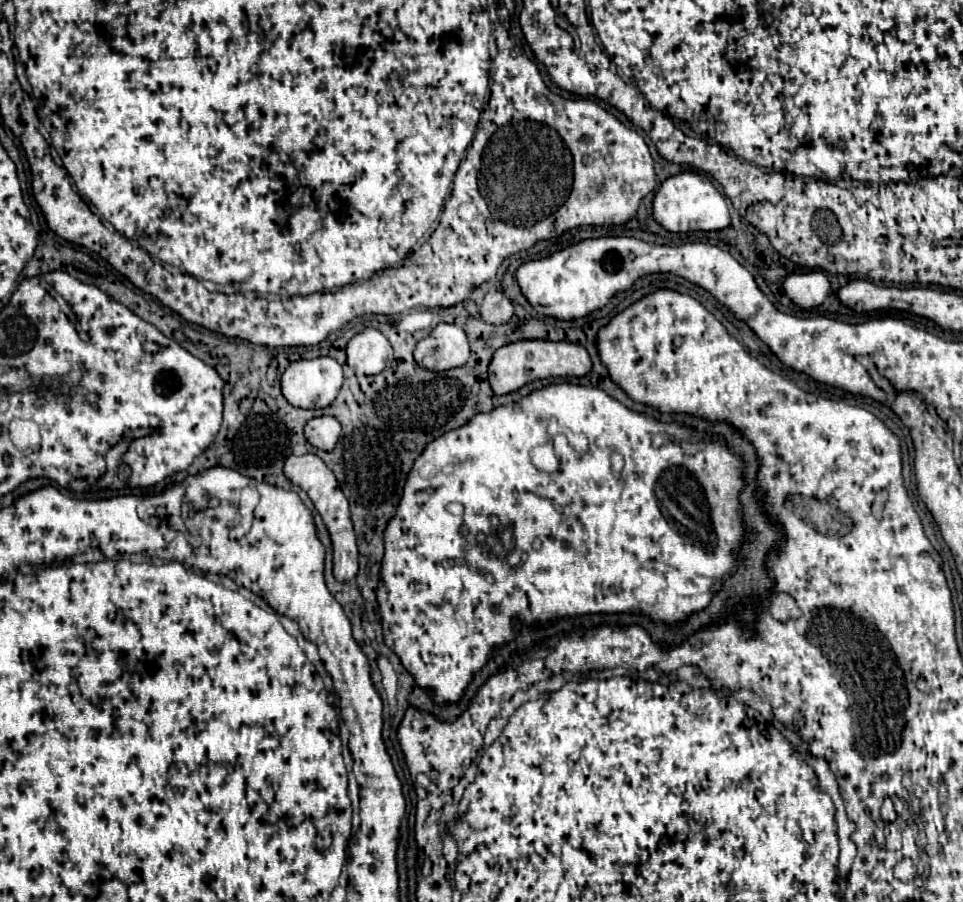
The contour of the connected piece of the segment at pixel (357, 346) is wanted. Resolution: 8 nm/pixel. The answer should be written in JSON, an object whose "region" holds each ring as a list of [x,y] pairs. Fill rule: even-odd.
{"region":[[[366,328],[356,334],[348,346],[348,366],[356,374],[380,374],[392,360],[392,346],[386,336],[376,328]]]}

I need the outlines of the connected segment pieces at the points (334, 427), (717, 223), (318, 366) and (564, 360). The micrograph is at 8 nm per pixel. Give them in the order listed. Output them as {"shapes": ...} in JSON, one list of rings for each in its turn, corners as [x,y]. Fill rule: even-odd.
{"shapes":[[[[320,416],[320,418],[312,418],[306,428],[304,434],[308,438],[308,442],[318,448],[318,450],[332,450],[340,438],[340,422],[332,416]]],[[[680,172],[662,182],[654,196],[654,220],[668,232],[690,232],[690,230],[724,230],[730,226],[728,206],[724,196],[714,188],[708,176],[696,172]]],[[[334,358],[292,362],[282,376],[282,394],[296,408],[326,408],[342,386],[342,366]]],[[[522,340],[496,350],[490,368],[488,368],[488,382],[496,396],[516,392],[528,382],[538,378],[552,378],[552,376],[568,376],[568,378],[582,378],[592,372],[592,360],[584,346],[572,342],[544,342],[544,340]]]]}

